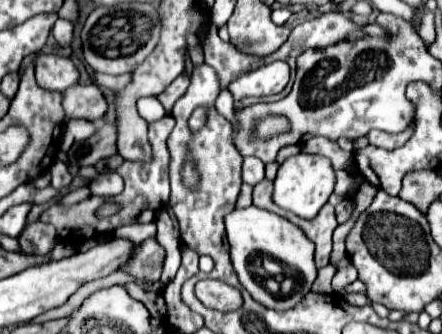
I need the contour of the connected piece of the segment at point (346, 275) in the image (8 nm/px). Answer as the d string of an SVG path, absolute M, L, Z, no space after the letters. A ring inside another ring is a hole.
M353 265L337 269L337 273L335 273L335 277L333 277L333 291L335 291L335 293L341 293L341 291L343 291L349 283L353 283L355 279L357 279L357 271L355 271Z

